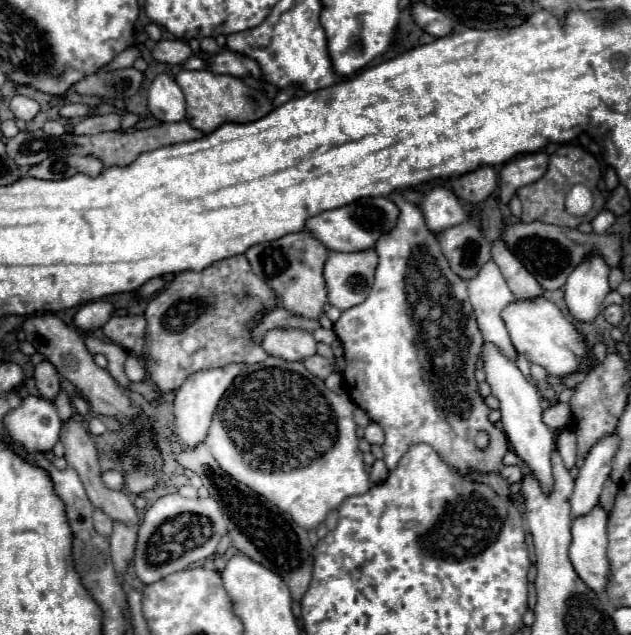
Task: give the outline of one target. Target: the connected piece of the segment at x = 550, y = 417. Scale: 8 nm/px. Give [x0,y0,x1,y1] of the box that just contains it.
[543,403,571,429]

